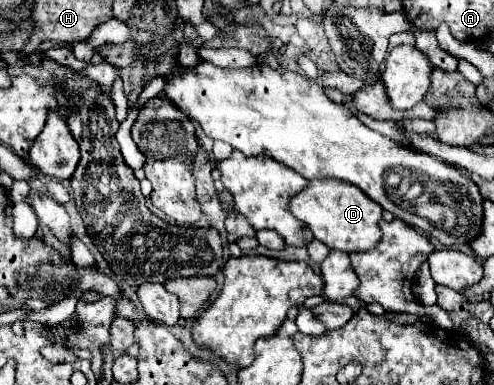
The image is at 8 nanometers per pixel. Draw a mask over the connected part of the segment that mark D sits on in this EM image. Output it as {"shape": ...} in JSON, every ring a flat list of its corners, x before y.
{"shape":[[310,179,308,185,296,193,292,199,290,199,290,211,294,217,298,217,300,221,304,221,314,237,318,241,322,241,326,247,330,249,342,249,346,253,352,253,352,251,366,251,366,249,372,249,382,233,378,231,378,221,382,219,382,207,374,201,370,201,370,197,366,197,356,185,348,183,348,181,338,181,338,179]]}

